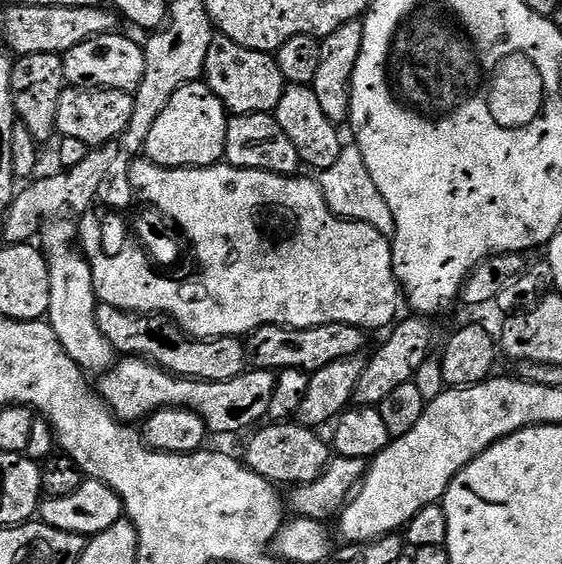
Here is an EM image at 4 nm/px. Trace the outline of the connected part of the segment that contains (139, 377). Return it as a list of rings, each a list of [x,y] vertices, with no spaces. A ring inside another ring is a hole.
[[[124,357],[117,360],[99,381],[100,396],[108,408],[125,423],[139,422],[158,409],[190,409],[201,417],[213,434],[240,433],[243,429],[251,430],[259,426],[268,417],[276,373],[253,368],[239,373],[229,381],[194,381],[190,377],[177,377],[175,373],[167,373],[165,369],[142,357]]]

